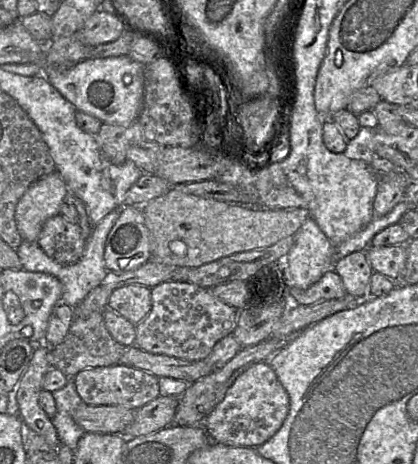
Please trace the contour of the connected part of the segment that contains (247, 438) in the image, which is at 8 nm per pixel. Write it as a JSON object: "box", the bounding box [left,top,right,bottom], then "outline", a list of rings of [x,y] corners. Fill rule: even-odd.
{"box":[203,362,288,448],"outline":[[[260,362],[235,380],[224,399],[205,418],[203,427],[213,443],[256,448],[280,429],[288,412],[288,393],[268,362]]]}

